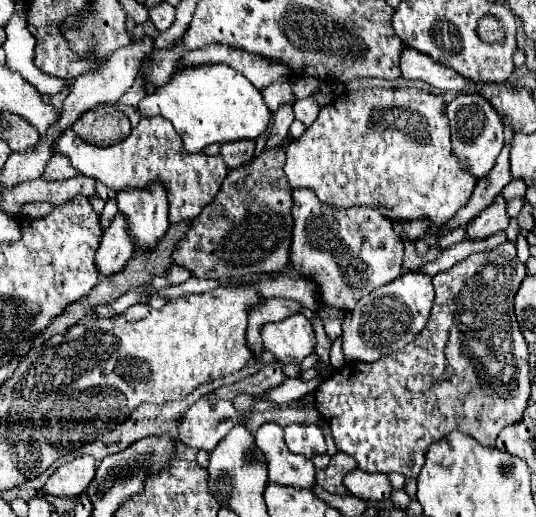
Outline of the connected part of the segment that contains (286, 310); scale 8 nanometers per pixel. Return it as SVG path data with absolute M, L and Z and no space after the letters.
M264 298L260 306L250 310L250 318L248 318L248 344L250 350L254 352L256 358L260 358L262 352L262 342L260 342L260 328L266 322L278 322L284 320L292 314L298 314L302 308L302 304L294 302L294 300L283 298Z

